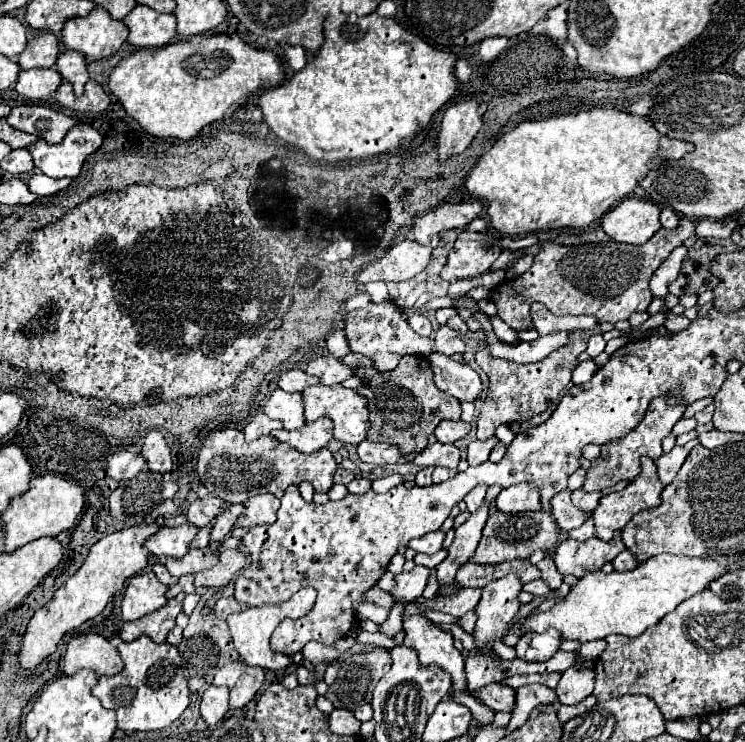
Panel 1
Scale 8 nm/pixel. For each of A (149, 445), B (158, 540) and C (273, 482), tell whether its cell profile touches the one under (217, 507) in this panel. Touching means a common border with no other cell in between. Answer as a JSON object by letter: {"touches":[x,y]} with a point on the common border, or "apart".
{"A":"apart","B":{"touches":[193,525]},"C":{"touches":[219,497]}}

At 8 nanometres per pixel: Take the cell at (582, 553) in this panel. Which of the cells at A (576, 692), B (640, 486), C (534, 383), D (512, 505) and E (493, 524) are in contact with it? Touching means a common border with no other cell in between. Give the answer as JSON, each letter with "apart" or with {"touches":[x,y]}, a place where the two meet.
{"A":"apart","B":{"touches":[607,540]},"C":"apart","D":"apart","E":{"touches":[555,546]}}

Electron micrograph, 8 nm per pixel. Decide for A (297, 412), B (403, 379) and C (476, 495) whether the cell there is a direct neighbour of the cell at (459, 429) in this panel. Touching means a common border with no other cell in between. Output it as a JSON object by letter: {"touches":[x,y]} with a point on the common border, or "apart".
{"A":"apart","B":{"touches":[443,420]},"C":"apart"}

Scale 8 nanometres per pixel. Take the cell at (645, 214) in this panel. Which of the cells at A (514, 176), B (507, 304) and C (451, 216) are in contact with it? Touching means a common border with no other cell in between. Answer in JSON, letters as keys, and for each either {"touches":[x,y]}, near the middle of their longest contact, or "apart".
{"A":{"touches":[615,205]},"B":{"touches":[639,244]},"C":"apart"}

